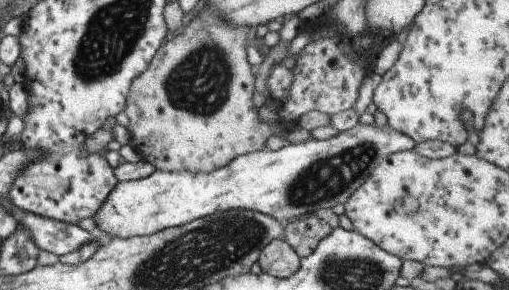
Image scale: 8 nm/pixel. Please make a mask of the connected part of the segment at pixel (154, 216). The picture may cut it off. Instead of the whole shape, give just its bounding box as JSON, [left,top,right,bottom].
[92,123,415,238]

